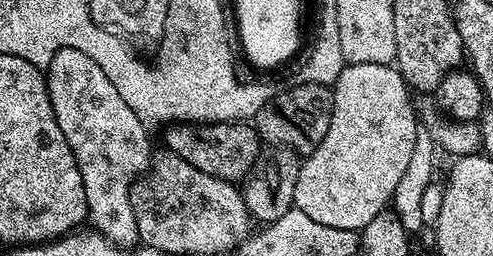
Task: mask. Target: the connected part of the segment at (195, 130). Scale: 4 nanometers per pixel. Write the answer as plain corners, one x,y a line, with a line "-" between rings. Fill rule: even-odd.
204,122
201,124
170,124
165,127
165,149
178,154
192,168
208,172
208,176
223,178
226,182
241,183
258,159
260,139
253,125
240,122

